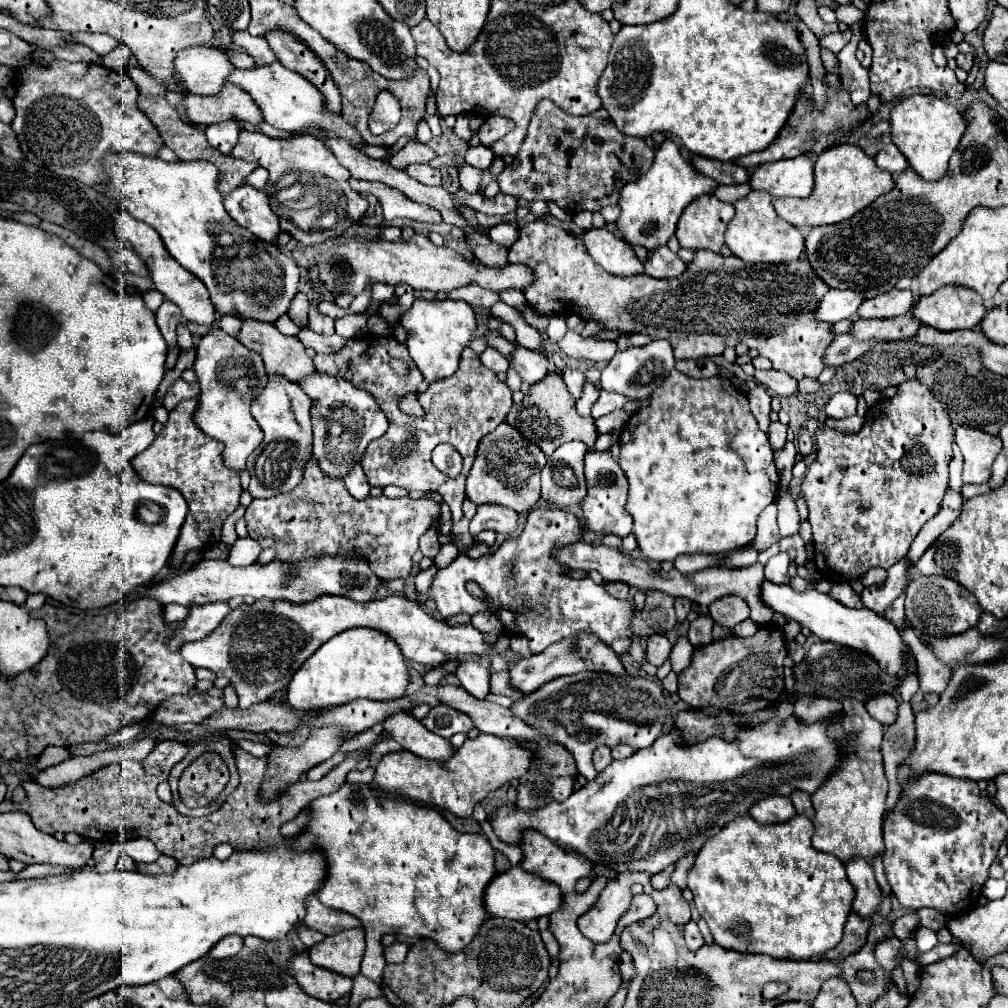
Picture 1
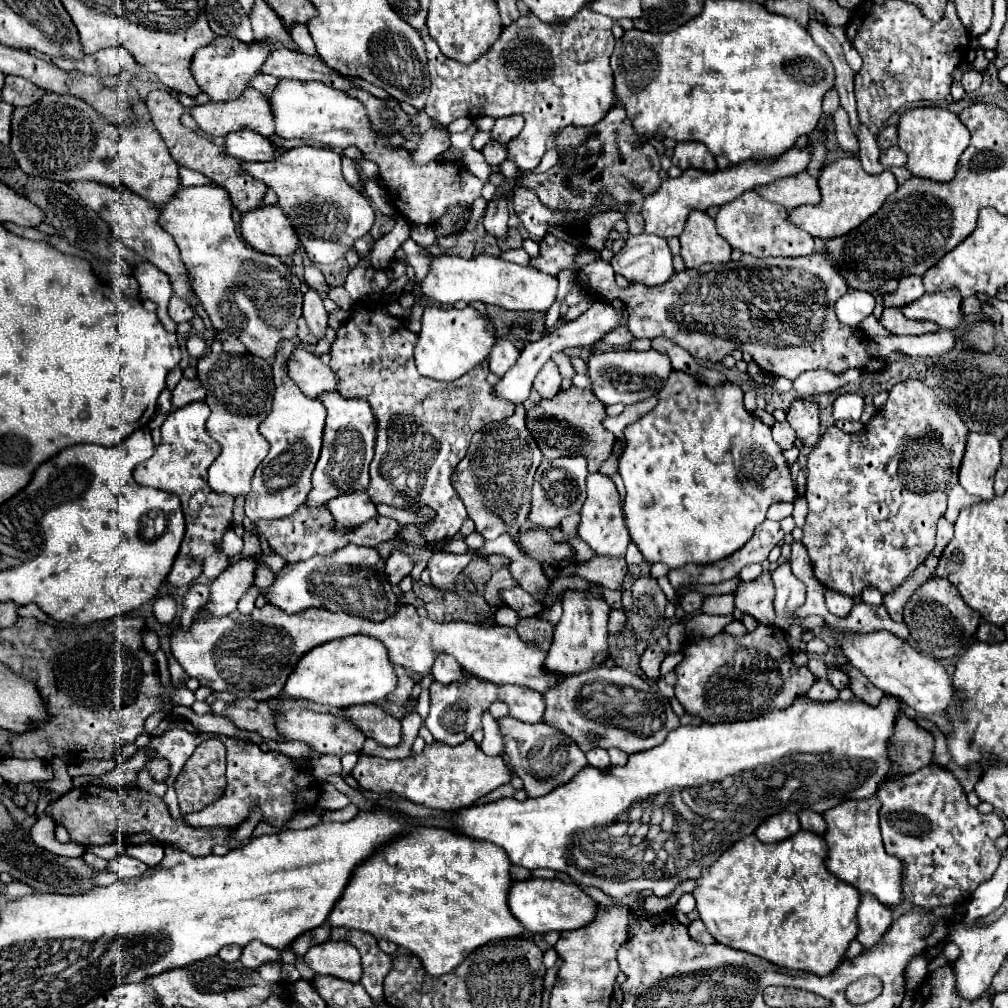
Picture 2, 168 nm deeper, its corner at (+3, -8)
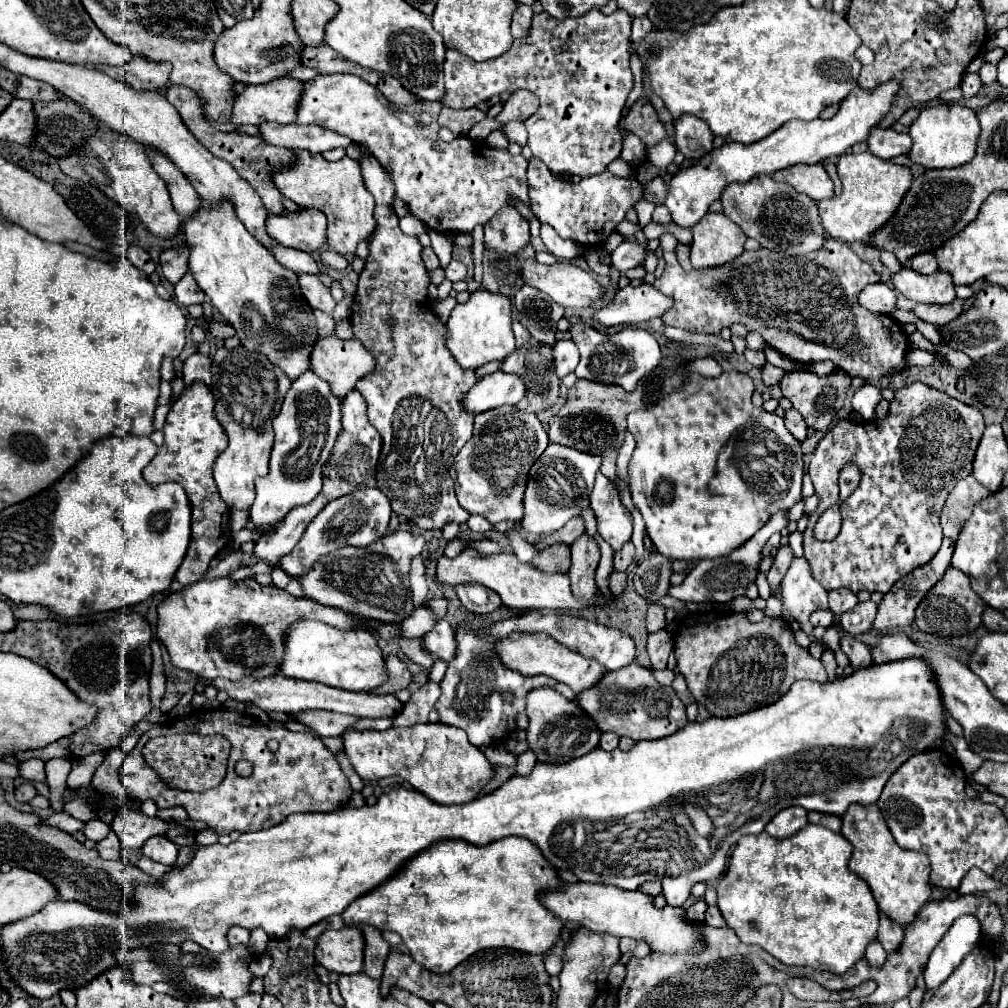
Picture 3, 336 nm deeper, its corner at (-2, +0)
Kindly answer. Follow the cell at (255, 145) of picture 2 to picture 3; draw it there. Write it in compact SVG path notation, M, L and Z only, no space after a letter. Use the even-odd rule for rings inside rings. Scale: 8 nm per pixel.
M265 122L259 126L261 138L275 146L285 146L293 150L309 150L313 154L333 150L337 146L349 146L351 140L345 140L345 136L337 132L329 132L321 126L301 126L301 124L273 124Z

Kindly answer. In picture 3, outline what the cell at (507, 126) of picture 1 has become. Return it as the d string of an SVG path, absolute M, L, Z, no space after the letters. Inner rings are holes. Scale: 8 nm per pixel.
M517 90L511 94L511 98L505 102L501 114L497 116L499 122L511 122L511 120L527 120L531 114L535 114L539 108L539 100L529 90Z

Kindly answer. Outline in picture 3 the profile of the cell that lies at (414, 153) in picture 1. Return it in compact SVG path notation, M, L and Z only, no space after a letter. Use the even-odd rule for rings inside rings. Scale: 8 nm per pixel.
M441 108L439 114L439 126L451 128L457 136L465 136L469 128L477 122L481 122L487 114L479 108L465 108L465 110L455 110L455 108Z

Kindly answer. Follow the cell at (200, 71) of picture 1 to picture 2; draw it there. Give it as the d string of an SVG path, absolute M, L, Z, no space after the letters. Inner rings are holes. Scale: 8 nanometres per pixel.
M218 36L212 40L212 44L200 48L194 54L190 68L192 68L192 76L194 76L196 84L200 86L200 90L204 94L208 94L208 98L212 102L234 100L246 88L248 78L252 78L254 74L260 72L268 54L270 54L270 50L264 44L244 44L230 36Z

